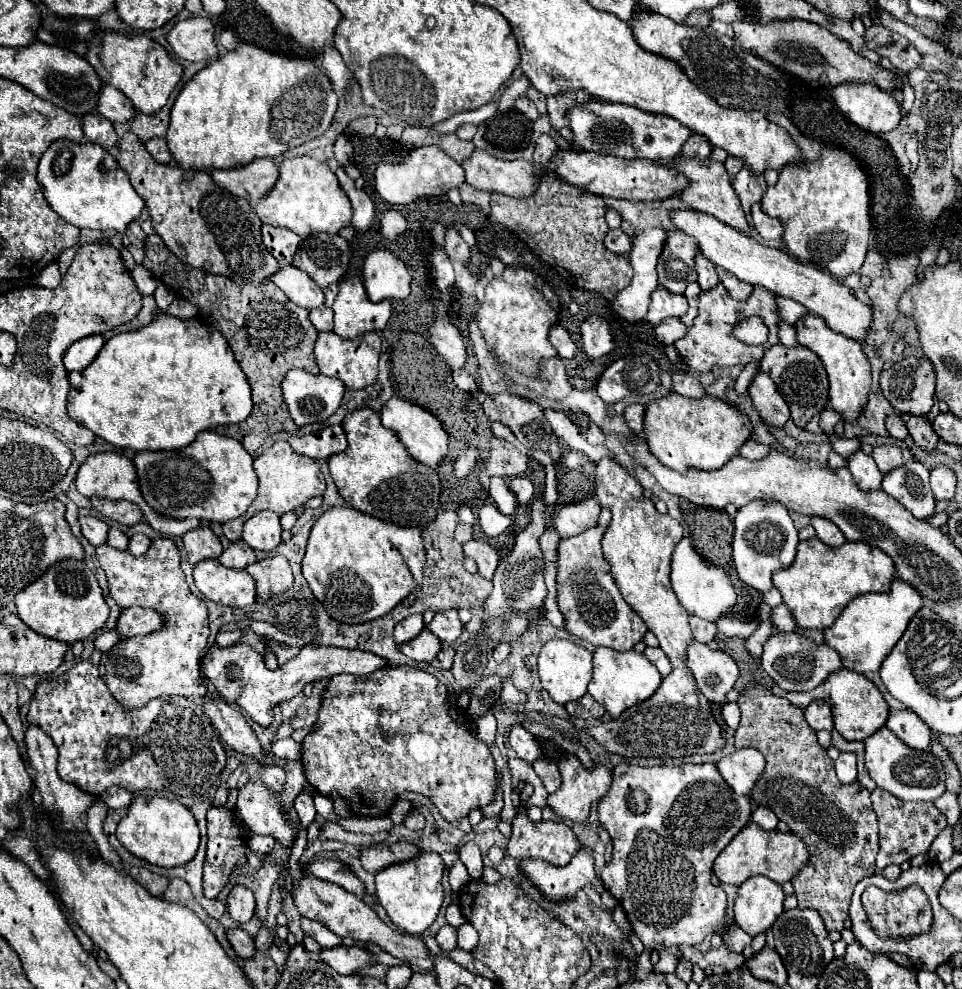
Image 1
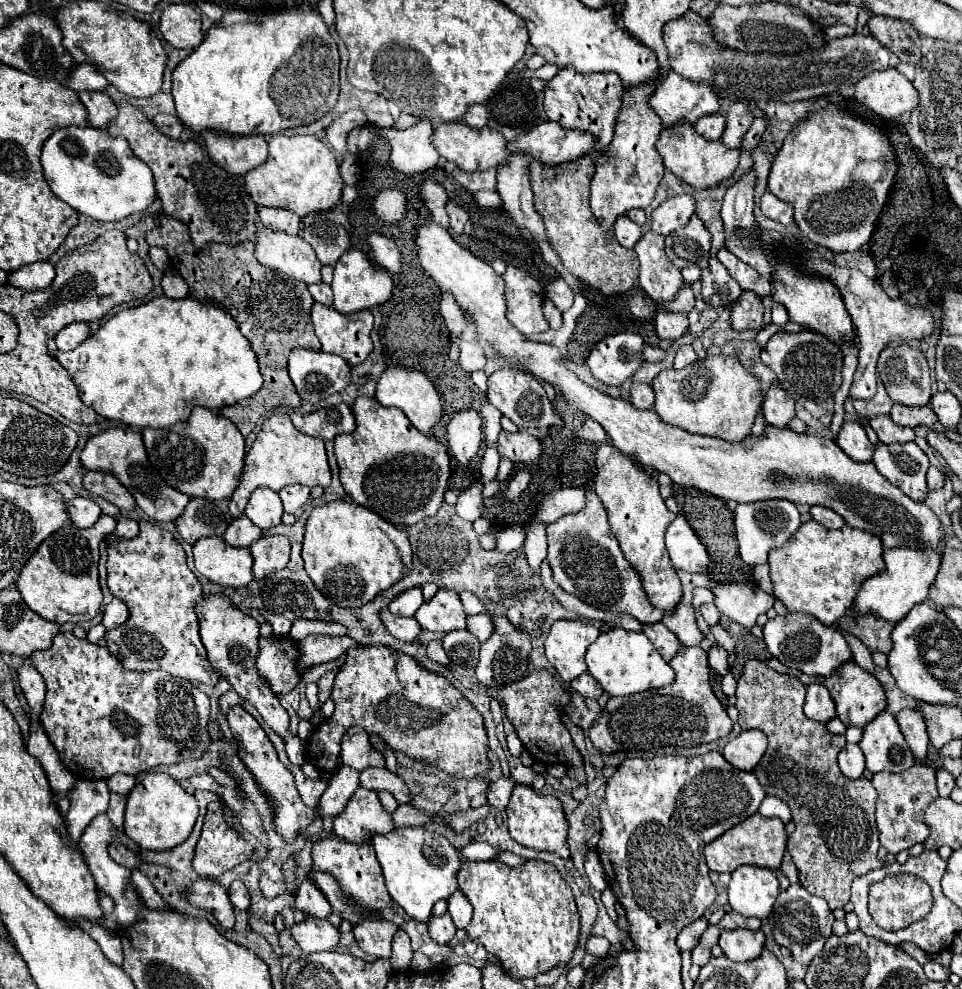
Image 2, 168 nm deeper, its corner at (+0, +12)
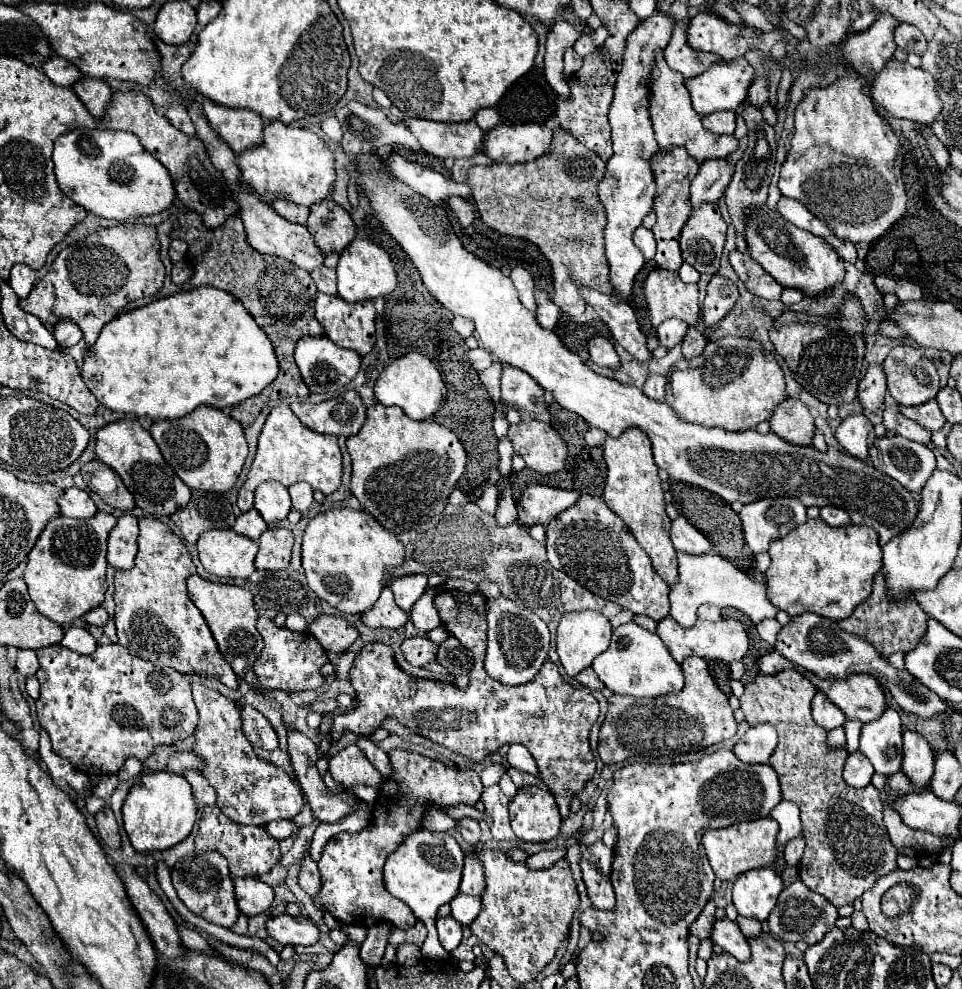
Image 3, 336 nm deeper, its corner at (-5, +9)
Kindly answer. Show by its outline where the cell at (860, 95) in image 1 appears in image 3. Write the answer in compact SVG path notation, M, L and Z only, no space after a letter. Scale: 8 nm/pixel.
M891 59L873 79L871 83L871 99L885 109L891 117L897 119L909 119L917 125L929 125L941 111L941 99L937 97L935 91L935 81L933 77L923 71L915 69L909 63L901 63L897 59Z

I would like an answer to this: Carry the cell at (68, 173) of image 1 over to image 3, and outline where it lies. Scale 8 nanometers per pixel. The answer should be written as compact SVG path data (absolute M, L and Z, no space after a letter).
M73 129L55 141L53 163L55 163L59 189L67 193L85 211L95 213L97 217L103 217L103 219L125 221L129 217L155 215L167 209L175 199L175 189L173 189L169 173L163 169L163 165L157 159L153 159L141 147L139 139L133 133L113 131L113 129Z

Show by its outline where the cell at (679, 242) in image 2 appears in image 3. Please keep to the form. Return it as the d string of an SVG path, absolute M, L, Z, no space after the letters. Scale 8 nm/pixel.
M703 203L691 213L685 227L681 229L679 245L683 261L695 267L699 273L715 275L719 271L725 231L727 225L717 203Z

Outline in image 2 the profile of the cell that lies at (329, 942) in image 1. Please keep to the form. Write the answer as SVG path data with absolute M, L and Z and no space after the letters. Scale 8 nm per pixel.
M304 878L300 888L298 888L296 908L298 910L308 910L310 916L320 918L320 920L326 920L326 916L332 910L326 896L320 892L320 888L316 888L316 884L312 884L310 878Z

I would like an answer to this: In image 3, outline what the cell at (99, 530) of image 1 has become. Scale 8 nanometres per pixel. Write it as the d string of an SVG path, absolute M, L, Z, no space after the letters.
M71 487L61 495L59 509L63 517L73 517L73 519L91 519L97 515L97 507L93 499L89 497L87 491L79 487Z

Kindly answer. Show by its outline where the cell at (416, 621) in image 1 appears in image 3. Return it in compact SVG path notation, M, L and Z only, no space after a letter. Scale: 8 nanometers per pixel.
M405 575L391 583L395 601L405 613L411 611L411 607L425 593L425 589L427 589L427 575Z

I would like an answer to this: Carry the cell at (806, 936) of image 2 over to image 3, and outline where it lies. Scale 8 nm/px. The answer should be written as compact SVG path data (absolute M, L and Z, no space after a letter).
M795 881L781 891L777 907L771 911L767 923L769 923L771 933L781 941L793 941L793 943L805 941L807 945L815 945L825 937L827 931L831 931L835 927L837 917L839 917L839 913L835 909L835 905L831 905L829 899L811 891L801 881Z

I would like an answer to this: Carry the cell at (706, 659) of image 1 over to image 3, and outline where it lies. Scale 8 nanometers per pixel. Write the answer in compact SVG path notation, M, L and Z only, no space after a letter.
M677 553L677 559L679 559L679 579L677 583L671 585L671 593L669 593L669 601L671 601L671 617L685 629L693 627L695 621L697 621L697 609L699 605L703 603L716 603L719 608L733 608L737 611L741 611L751 619L751 621L757 625L763 619L773 619L777 615L777 607L769 601L767 595L765 595L765 589L767 587L764 583L754 581L749 577L747 573L739 571L733 563L725 561L721 555L717 553L705 553L701 557L697 555L685 555L685 553Z

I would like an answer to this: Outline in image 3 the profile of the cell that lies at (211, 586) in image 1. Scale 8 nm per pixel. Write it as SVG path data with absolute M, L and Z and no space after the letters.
M205 531L197 541L201 565L217 575L231 579L249 579L255 571L257 543L235 531Z

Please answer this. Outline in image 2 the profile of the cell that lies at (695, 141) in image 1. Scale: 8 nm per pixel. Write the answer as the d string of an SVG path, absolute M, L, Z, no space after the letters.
M721 98L720 112L700 118L700 120L694 124L696 132L702 134L706 140L720 140L720 136L722 136L722 132L724 132L724 124L726 124L726 117L730 104L730 100Z

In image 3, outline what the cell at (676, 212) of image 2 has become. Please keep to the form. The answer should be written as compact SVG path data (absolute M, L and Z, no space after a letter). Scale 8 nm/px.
M723 159L703 163L691 183L691 207L697 209L701 203L717 203L717 199L731 181L731 175L733 169Z

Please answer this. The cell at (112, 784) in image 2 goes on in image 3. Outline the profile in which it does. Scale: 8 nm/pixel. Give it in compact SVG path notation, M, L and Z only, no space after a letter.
M127 759L125 767L121 767L117 777L119 777L119 781L127 781L127 779L133 779L133 777L139 777L141 771L143 771L143 765L137 763L137 759Z

